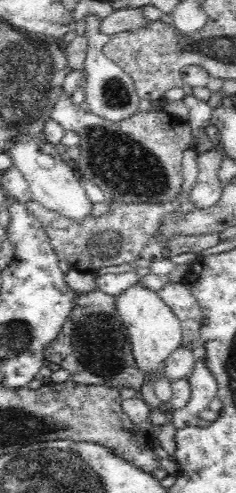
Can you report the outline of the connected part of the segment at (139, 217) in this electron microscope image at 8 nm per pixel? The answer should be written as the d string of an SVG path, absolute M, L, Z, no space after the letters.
M33 199L26 206L27 211L45 228L58 258L67 261L70 268L93 274L101 267L125 265L139 258L139 253L155 234L163 215L168 211L168 205L161 202L121 203L115 200L107 201L107 204L111 206L107 213L85 221L73 221L51 212Z

